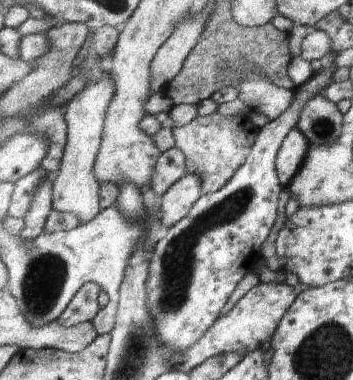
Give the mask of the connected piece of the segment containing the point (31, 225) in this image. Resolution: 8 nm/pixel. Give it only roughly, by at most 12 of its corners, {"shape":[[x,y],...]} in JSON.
{"shape":[[52,176],[40,183],[31,209],[23,217],[24,239],[44,231],[53,210]]}

